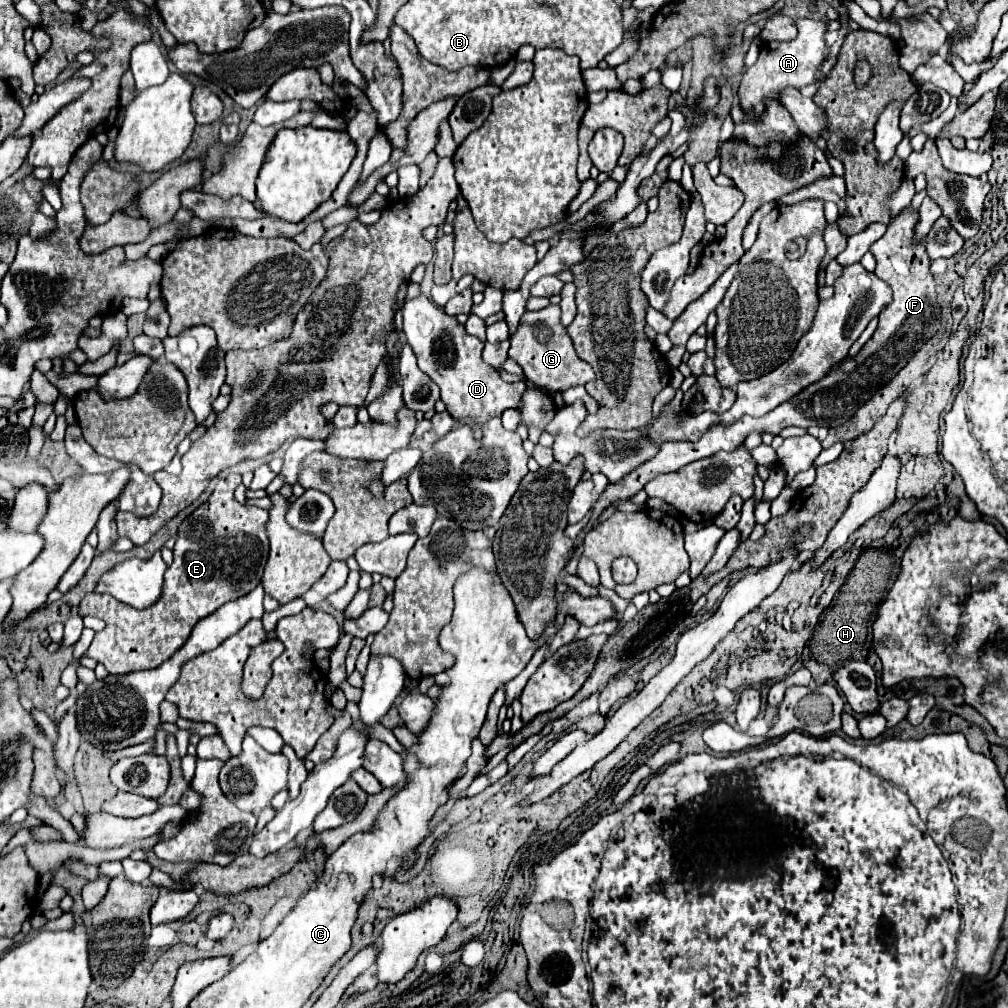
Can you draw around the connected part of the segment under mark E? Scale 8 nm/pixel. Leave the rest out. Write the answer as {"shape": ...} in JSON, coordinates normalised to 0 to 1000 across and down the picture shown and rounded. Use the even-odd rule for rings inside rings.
{"shape":[[[226,470],[214,480],[208,494],[181,516],[173,542],[173,558],[165,567],[163,589],[157,599],[135,605],[121,601],[109,589],[87,587],[83,591],[79,611],[95,611],[105,617],[105,623],[95,627],[83,653],[93,653],[103,659],[109,669],[155,663],[155,659],[161,659],[181,643],[196,615],[256,581],[268,544],[264,530],[266,506],[236,500],[232,486],[238,478],[238,470]],[[121,607],[125,607],[125,615],[121,615]]]}

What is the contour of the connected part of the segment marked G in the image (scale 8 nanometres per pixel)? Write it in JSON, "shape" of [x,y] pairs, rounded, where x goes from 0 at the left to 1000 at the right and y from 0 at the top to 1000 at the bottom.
{"shape":[[[544,304],[534,310],[522,310],[518,313],[518,321],[506,333],[504,353],[516,361],[522,375],[544,389],[560,389],[567,383],[579,383],[589,377],[589,367],[585,361],[575,357],[567,345],[567,335],[563,333],[562,323],[556,319],[556,306]]]}

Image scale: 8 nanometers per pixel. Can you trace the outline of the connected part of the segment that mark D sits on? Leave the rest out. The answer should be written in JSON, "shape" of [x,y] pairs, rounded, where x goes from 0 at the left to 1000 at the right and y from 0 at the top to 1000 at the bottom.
{"shape":[[[417,292],[413,298],[405,298],[399,304],[401,312],[401,331],[409,343],[415,365],[435,381],[438,389],[438,399],[444,403],[444,409],[456,419],[482,419],[490,413],[496,413],[502,405],[516,405],[516,393],[522,387],[520,379],[500,379],[492,367],[478,359],[478,345],[472,333],[462,331],[460,323],[452,319],[450,313],[444,313],[438,306],[429,302],[423,294]]]}

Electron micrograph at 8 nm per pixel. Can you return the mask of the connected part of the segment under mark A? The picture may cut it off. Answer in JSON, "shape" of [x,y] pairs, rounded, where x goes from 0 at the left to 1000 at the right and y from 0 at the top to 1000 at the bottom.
{"shape":[[[790,20],[792,26],[792,38],[784,42],[758,42],[754,56],[748,65],[740,67],[732,85],[732,97],[734,107],[742,121],[754,121],[760,113],[760,101],[762,99],[774,99],[774,93],[778,87],[790,87],[796,89],[798,85],[812,83],[812,71],[815,62],[819,60],[819,22],[815,20]]]}

